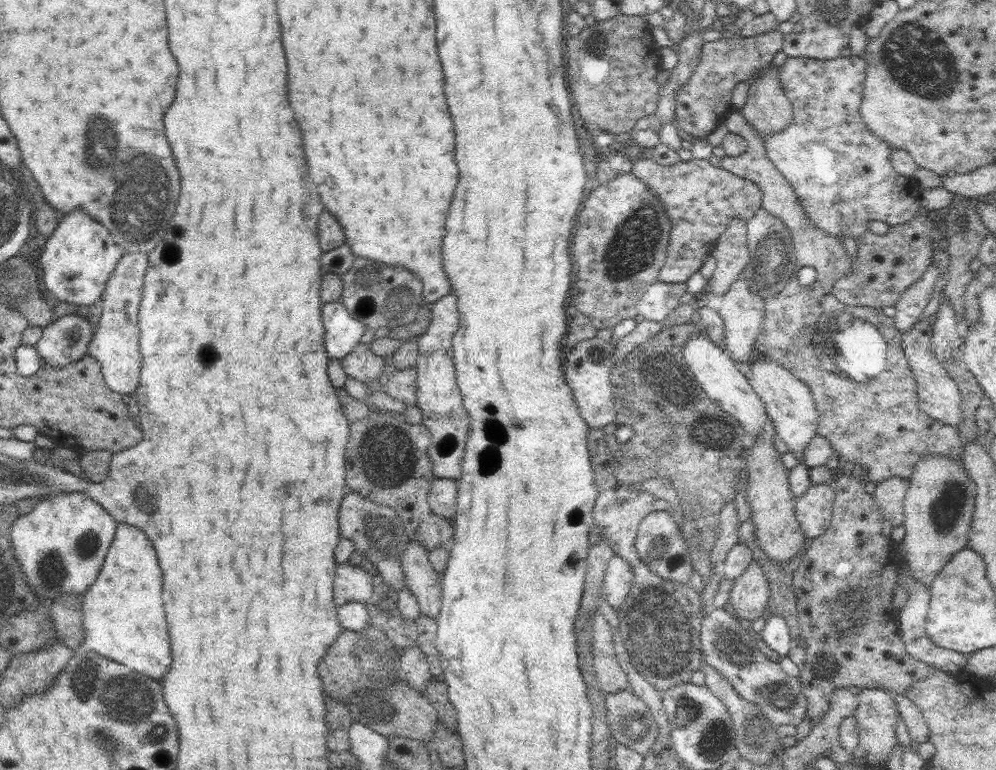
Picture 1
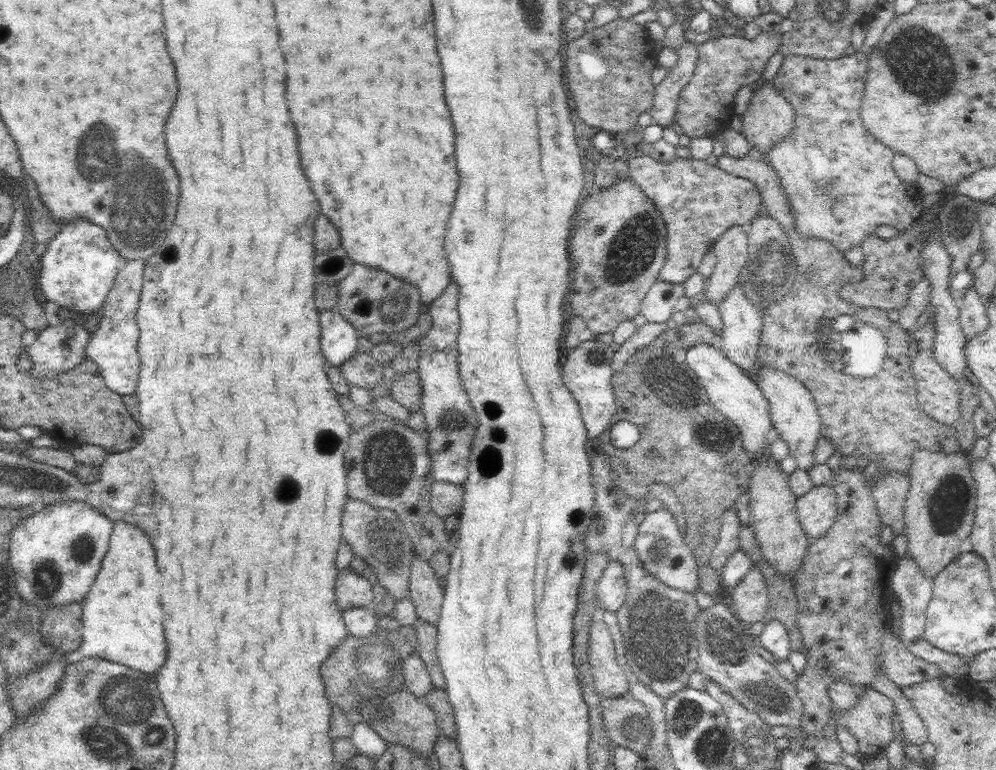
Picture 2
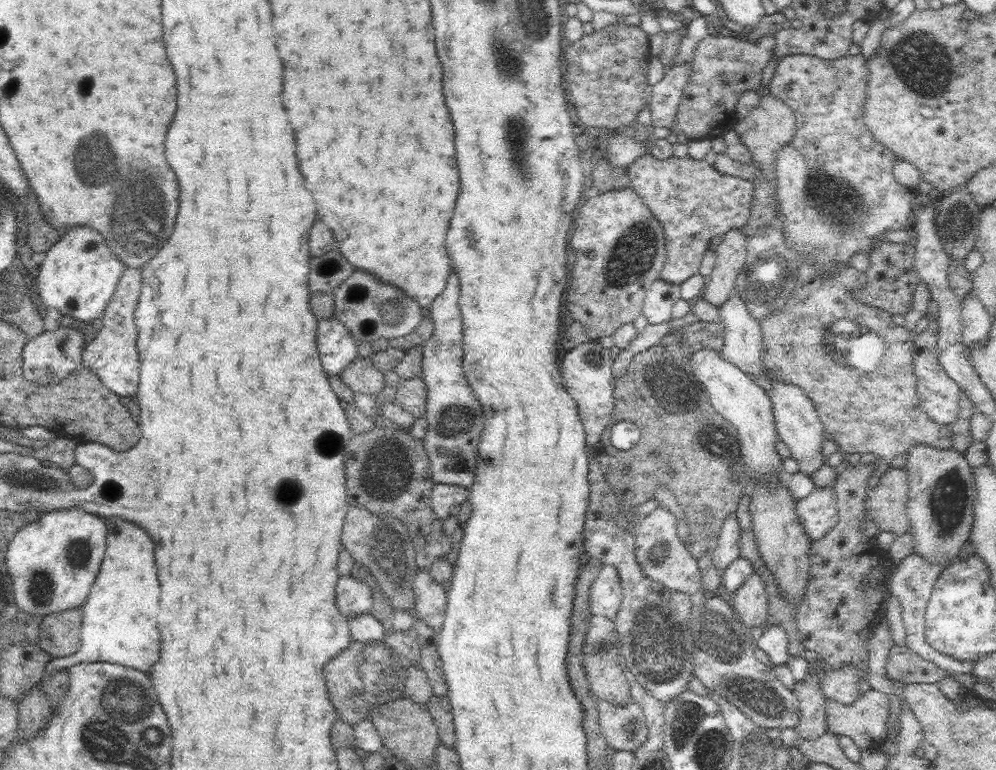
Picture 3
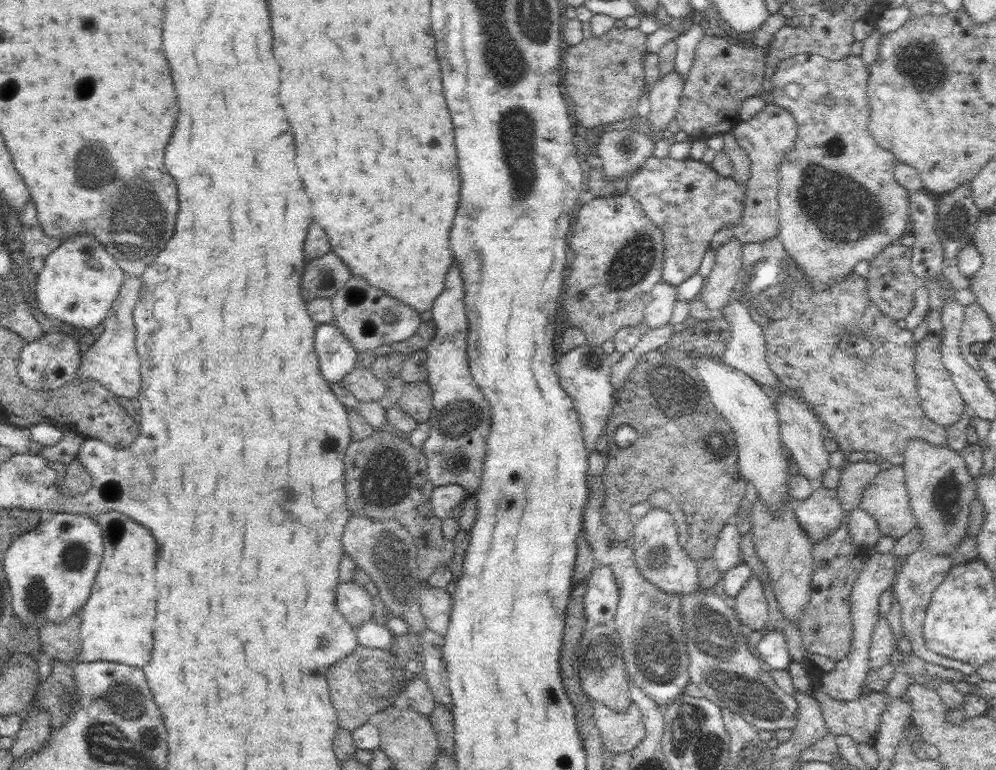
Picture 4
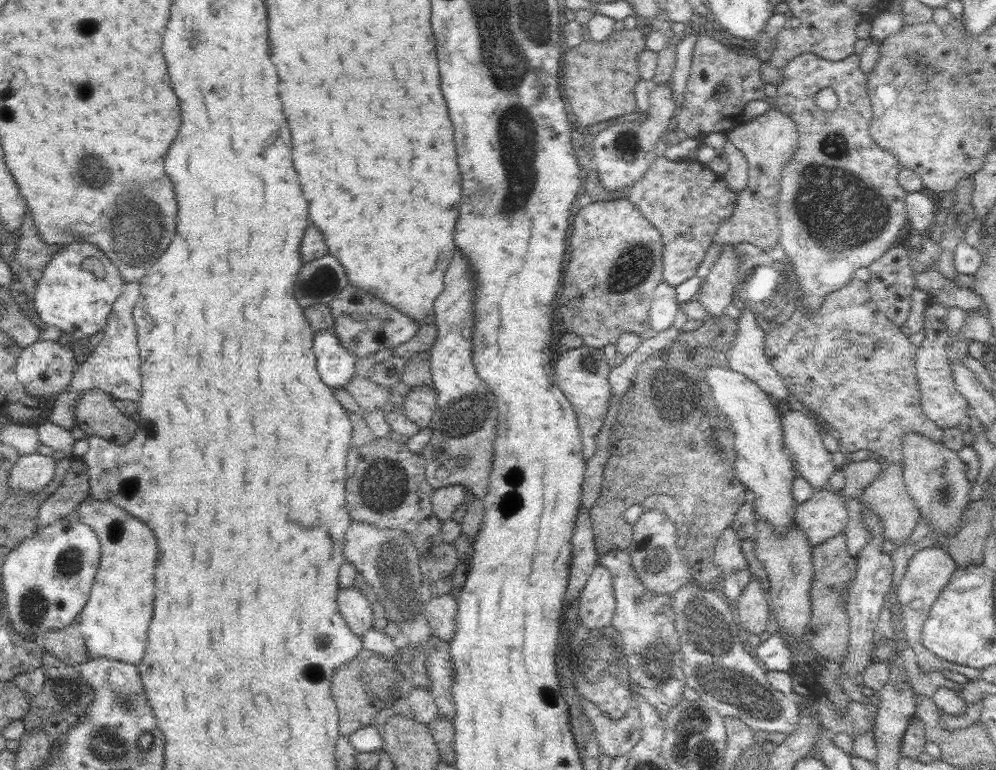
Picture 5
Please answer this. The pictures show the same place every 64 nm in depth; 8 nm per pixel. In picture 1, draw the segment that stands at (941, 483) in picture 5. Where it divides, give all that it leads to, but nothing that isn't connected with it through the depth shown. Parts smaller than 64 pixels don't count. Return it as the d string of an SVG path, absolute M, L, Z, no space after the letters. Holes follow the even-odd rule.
M923 456L915 468L913 474L909 478L909 490L905 494L903 500L903 528L905 528L905 536L901 540L901 556L905 562L905 568L911 570L915 582L921 582L925 586L929 586L935 576L941 572L941 568L945 568L945 564L951 560L951 556L955 552L961 552L967 546L967 534L971 528L971 520L973 520L973 512L975 512L975 484L973 480L967 476L963 460L951 460L947 456Z

